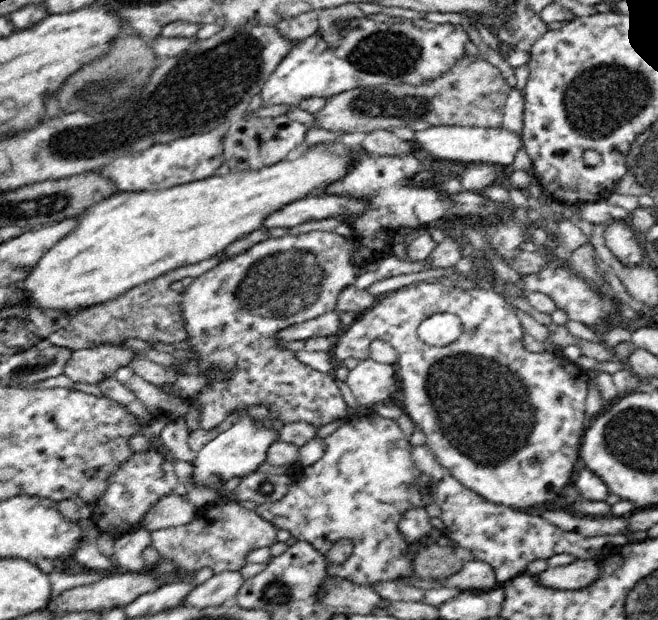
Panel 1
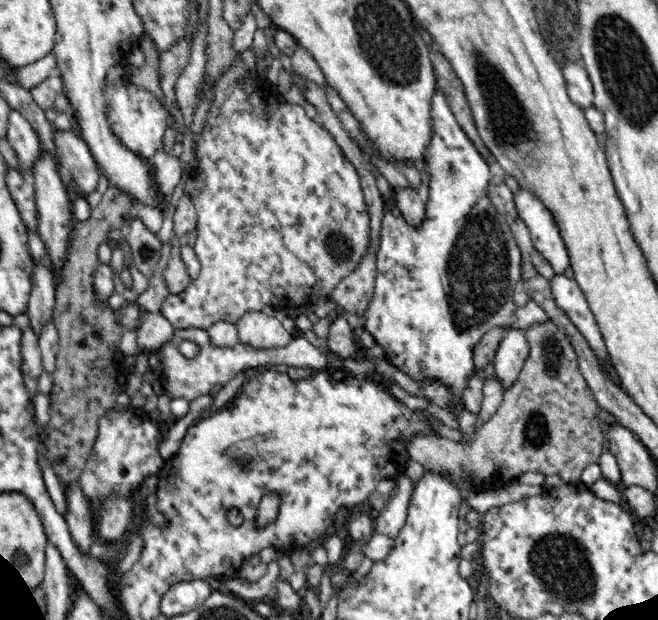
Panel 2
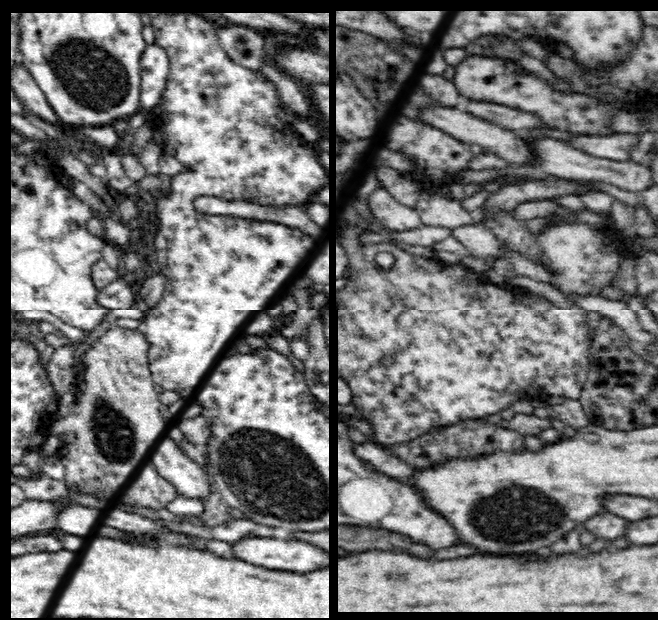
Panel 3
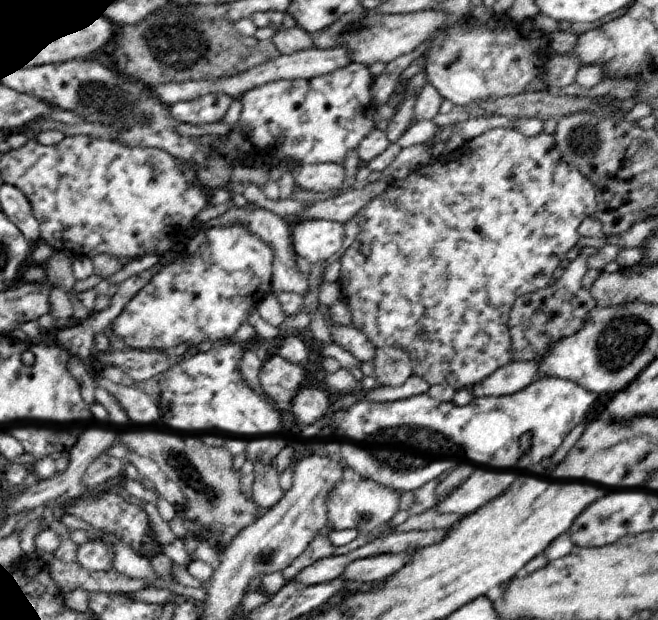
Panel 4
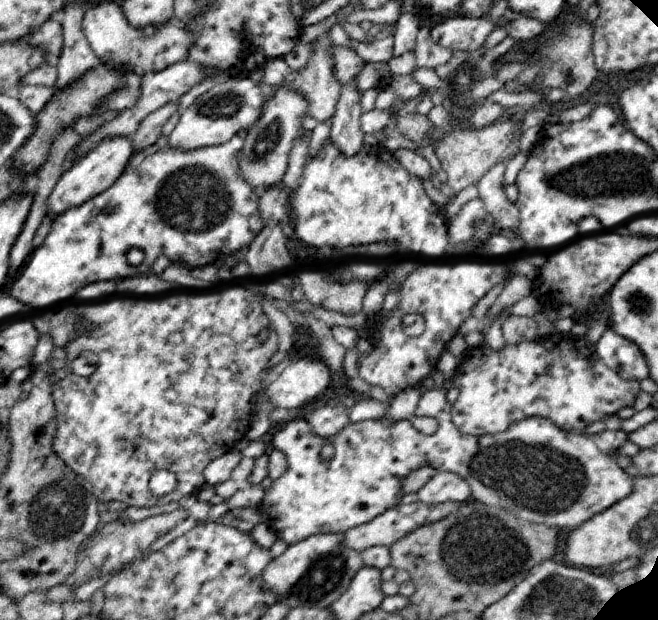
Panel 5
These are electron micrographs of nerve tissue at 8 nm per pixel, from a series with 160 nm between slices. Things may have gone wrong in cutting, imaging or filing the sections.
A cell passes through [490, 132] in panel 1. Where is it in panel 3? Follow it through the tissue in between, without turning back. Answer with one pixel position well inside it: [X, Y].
[172, 464]

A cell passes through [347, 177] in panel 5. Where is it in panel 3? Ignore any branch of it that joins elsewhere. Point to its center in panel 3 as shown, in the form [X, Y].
[220, 120]

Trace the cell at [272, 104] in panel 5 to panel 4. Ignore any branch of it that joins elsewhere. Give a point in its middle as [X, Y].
[272, 543]

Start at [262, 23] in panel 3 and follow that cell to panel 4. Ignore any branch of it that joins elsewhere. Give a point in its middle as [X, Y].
[0, 106]

